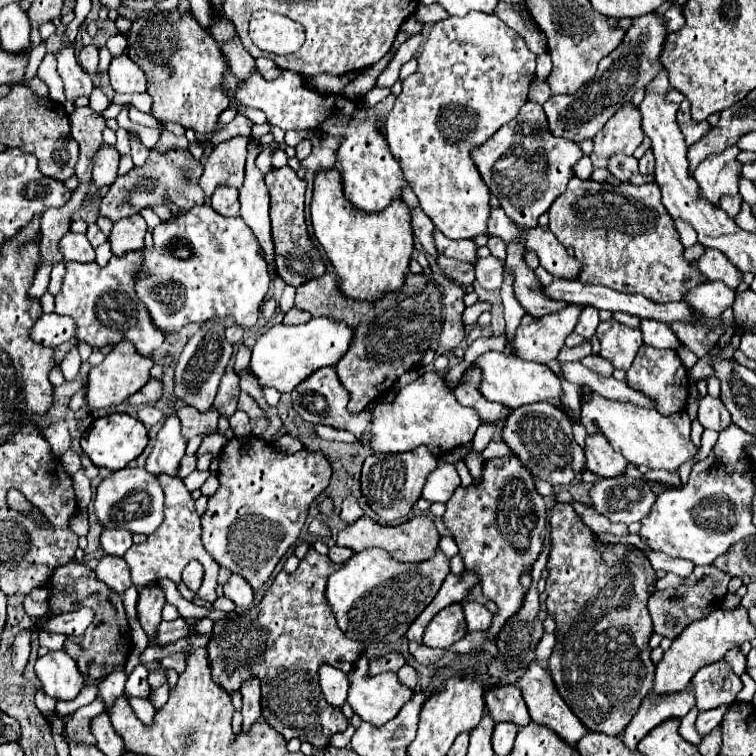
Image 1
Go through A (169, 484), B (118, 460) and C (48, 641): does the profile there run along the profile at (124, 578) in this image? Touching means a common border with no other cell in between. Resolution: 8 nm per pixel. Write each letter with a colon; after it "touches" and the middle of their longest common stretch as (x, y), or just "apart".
A: touches (129, 569)
B: apart
C: apart

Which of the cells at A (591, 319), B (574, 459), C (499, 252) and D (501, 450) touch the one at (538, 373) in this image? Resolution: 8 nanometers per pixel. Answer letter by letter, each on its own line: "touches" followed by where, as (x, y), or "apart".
A: apart
B: touches (536, 402)
C: apart
D: apart

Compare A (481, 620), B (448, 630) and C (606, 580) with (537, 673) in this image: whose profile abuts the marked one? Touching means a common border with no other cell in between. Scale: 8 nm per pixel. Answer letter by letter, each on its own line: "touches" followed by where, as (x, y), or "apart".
A: apart
B: apart
C: touches (565, 701)

